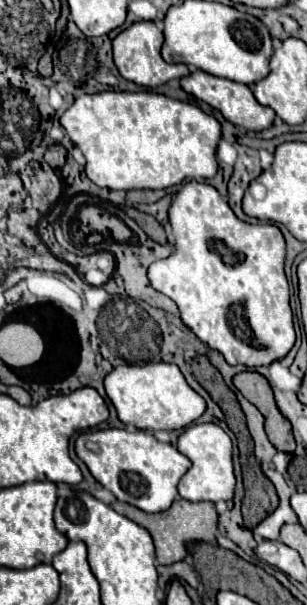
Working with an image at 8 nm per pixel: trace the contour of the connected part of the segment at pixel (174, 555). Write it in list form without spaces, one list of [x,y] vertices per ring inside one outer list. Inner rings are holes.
[[[176,499],[172,503],[172,507],[168,511],[162,513],[144,513],[140,509],[136,509],[134,505],[128,503],[120,503],[114,501],[110,503],[112,509],[116,509],[116,513],[132,519],[134,523],[138,523],[140,527],[148,529],[148,533],[154,539],[154,547],[156,547],[156,559],[162,565],[170,565],[176,561],[182,561],[188,551],[186,545],[192,541],[206,541],[206,543],[214,543],[214,535],[216,535],[216,523],[218,523],[218,515],[212,503],[192,503],[192,501],[184,501],[184,499]]]

